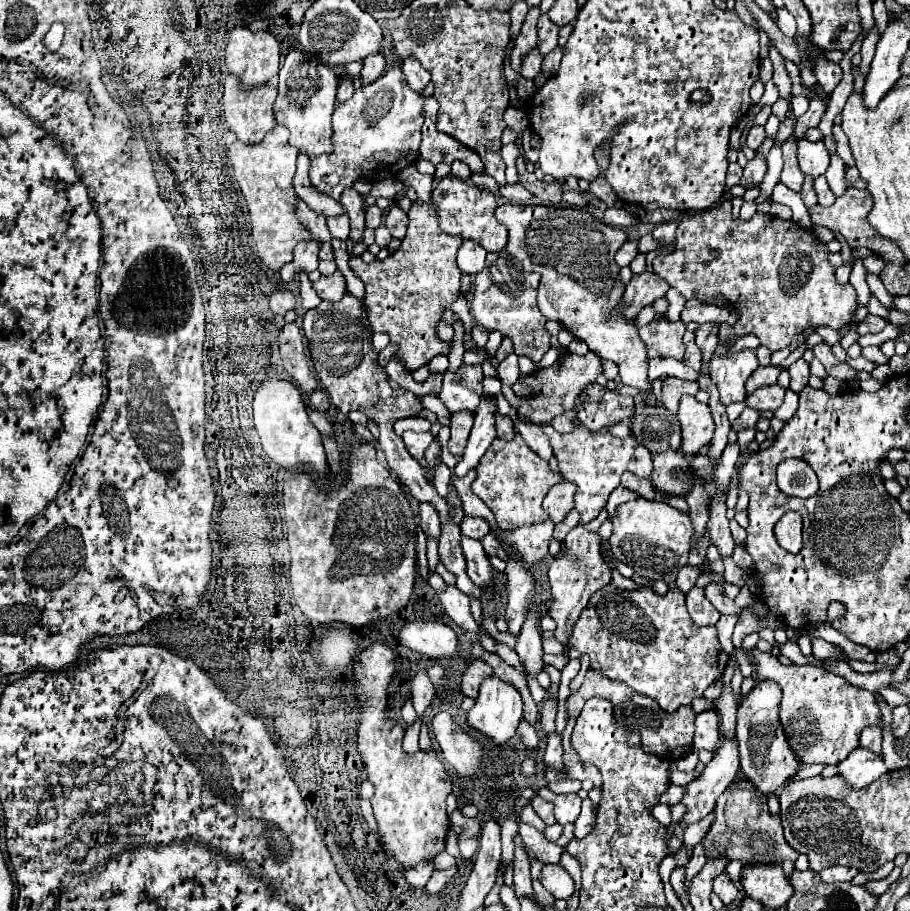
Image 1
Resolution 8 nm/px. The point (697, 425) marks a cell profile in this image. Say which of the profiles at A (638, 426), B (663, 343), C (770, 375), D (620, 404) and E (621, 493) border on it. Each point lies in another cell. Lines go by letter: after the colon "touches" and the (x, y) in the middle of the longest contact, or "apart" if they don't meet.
A: touches (680, 430)
B: apart
C: apart
D: apart
E: apart

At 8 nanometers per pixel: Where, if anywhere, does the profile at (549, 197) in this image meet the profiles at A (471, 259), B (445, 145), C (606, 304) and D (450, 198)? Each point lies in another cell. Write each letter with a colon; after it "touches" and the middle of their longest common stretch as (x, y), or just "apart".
A: apart
B: apart
C: touches (551, 205)
D: apart

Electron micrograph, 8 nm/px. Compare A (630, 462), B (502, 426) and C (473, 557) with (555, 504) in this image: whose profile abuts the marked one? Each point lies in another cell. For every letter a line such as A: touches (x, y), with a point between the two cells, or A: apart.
A: touches (575, 490)
B: apart
C: apart

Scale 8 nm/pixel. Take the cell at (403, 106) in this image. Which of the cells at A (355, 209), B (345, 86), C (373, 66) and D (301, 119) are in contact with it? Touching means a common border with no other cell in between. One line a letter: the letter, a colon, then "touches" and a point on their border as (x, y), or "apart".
A: touches (342, 191)
B: touches (348, 99)
C: touches (376, 79)
D: touches (330, 135)

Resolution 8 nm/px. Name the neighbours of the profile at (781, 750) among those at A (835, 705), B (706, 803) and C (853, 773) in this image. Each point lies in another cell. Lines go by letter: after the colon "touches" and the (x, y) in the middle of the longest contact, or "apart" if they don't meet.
A: touches (779, 719)
B: touches (738, 753)
C: apart

